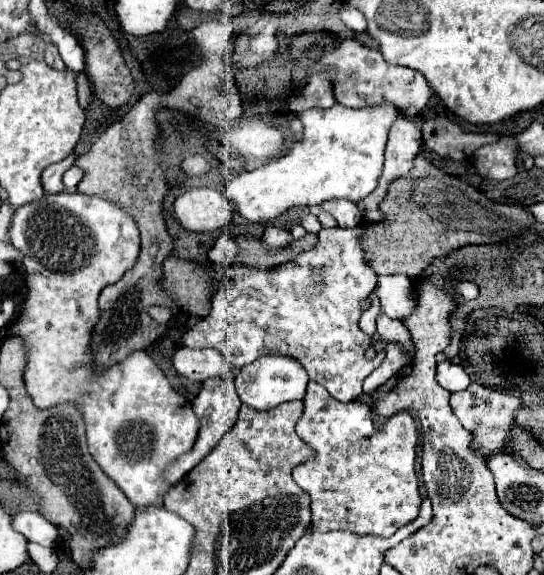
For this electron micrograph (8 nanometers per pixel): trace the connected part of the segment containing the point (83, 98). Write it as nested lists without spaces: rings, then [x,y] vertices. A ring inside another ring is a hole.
[[[74,72],[74,78],[76,78],[76,92],[78,92],[78,104],[82,110],[86,110],[90,106],[90,100],[92,100],[92,86],[90,86],[90,80],[84,72]]]

